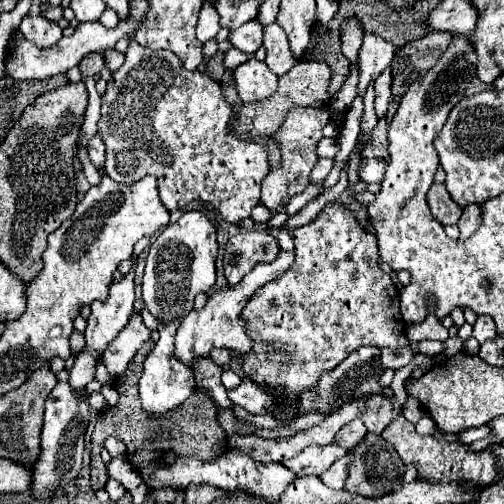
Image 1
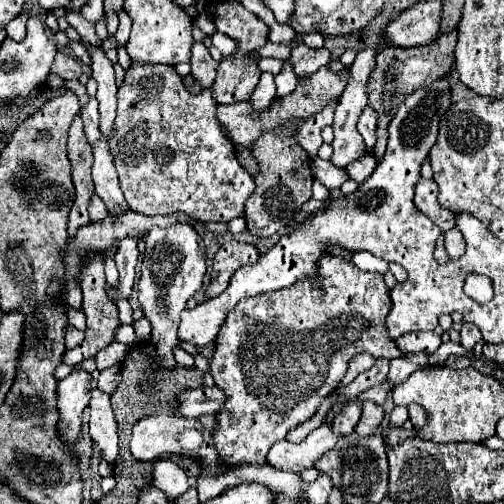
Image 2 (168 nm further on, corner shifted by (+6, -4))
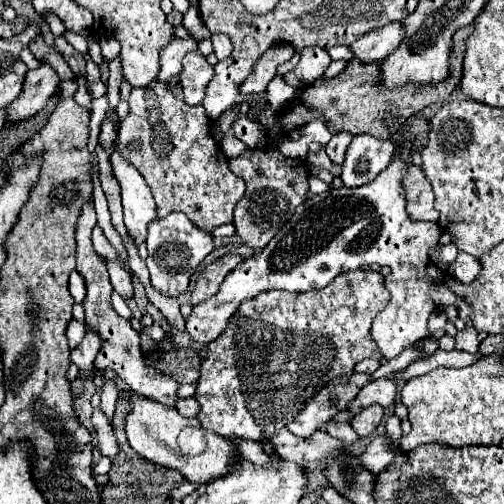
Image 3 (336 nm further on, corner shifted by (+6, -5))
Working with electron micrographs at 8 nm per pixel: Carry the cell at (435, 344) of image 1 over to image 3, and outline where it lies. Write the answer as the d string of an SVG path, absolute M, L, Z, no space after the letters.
M357 269L357 271L349 271L349 273L341 273L337 275L325 289L321 291L309 291L309 293L289 293L289 291L263 291L257 297L243 301L237 309L237 313L229 319L229 325L225 329L225 333L221 337L217 337L217 341L211 341L207 345L207 357L201 361L201 379L197 385L197 393L195 399L201 405L201 411L197 415L197 419L201 421L203 429L207 431L215 431L223 437L229 439L247 439L247 441L263 441L269 439L273 435L277 435L283 427L287 427L289 421L293 421L293 417L305 407L305 401L309 401L311 397L315 397L317 391L321 391L321 387L325 383L329 383L333 377L339 375L351 375L353 367L357 361L371 357L371 359L381 359L381 351L377 349L375 341L371 341L371 321L373 317L377 317L379 311L385 309L385 305L389 303L389 291L383 285L383 275L371 269Z

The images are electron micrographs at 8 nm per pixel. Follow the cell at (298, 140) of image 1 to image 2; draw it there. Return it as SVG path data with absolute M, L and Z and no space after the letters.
M263 134L251 148L255 160L259 160L259 172L253 176L257 188L245 202L247 230L259 238L267 238L285 228L299 208L311 198L311 160L307 152L297 144L295 136Z

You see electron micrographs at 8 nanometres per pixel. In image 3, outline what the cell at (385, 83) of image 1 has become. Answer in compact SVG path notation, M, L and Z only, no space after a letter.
M367 133L355 135L347 149L347 157L341 171L343 183L347 187L359 187L373 181L389 165L393 153L395 153L395 143L377 141Z

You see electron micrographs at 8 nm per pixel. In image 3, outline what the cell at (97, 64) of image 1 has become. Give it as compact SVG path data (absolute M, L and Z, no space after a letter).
M41 65L39 69L27 71L23 93L7 107L7 121L15 123L39 113L49 97L57 91L59 75L51 65Z

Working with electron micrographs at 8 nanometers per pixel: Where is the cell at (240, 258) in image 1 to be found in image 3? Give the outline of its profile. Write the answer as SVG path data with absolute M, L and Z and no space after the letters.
M227 253L219 259L215 259L197 279L197 285L193 289L193 297L191 297L191 305L203 303L205 299L213 297L219 291L219 285L223 283L225 275L231 273L245 257L239 253Z

